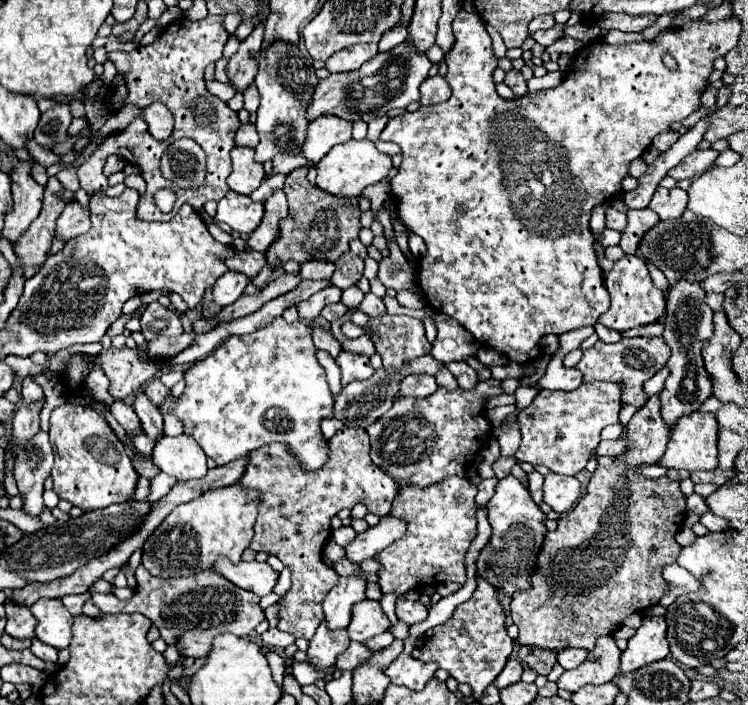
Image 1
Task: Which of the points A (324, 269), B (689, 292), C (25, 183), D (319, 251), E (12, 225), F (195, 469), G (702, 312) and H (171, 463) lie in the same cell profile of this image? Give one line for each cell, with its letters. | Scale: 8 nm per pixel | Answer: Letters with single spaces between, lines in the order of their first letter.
A
B G
C E
D
F H

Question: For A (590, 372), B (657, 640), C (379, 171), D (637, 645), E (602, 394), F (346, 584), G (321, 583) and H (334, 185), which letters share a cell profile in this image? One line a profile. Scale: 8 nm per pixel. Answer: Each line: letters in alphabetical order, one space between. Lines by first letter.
A
B D
C H
E
F
G

